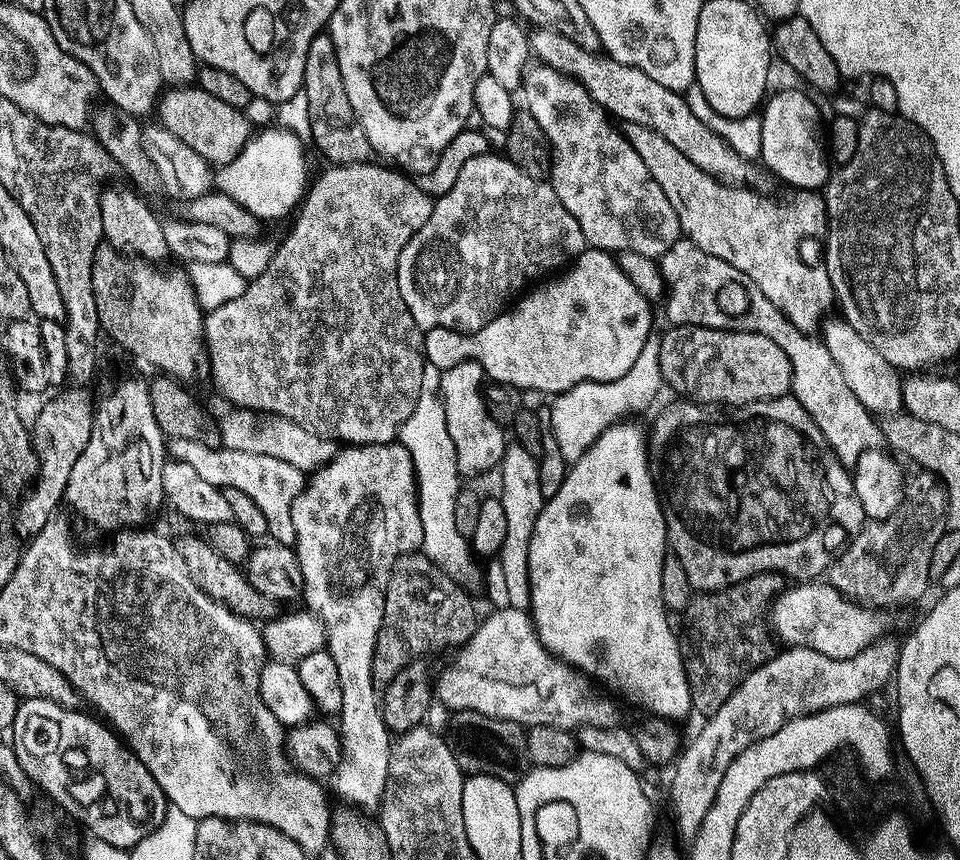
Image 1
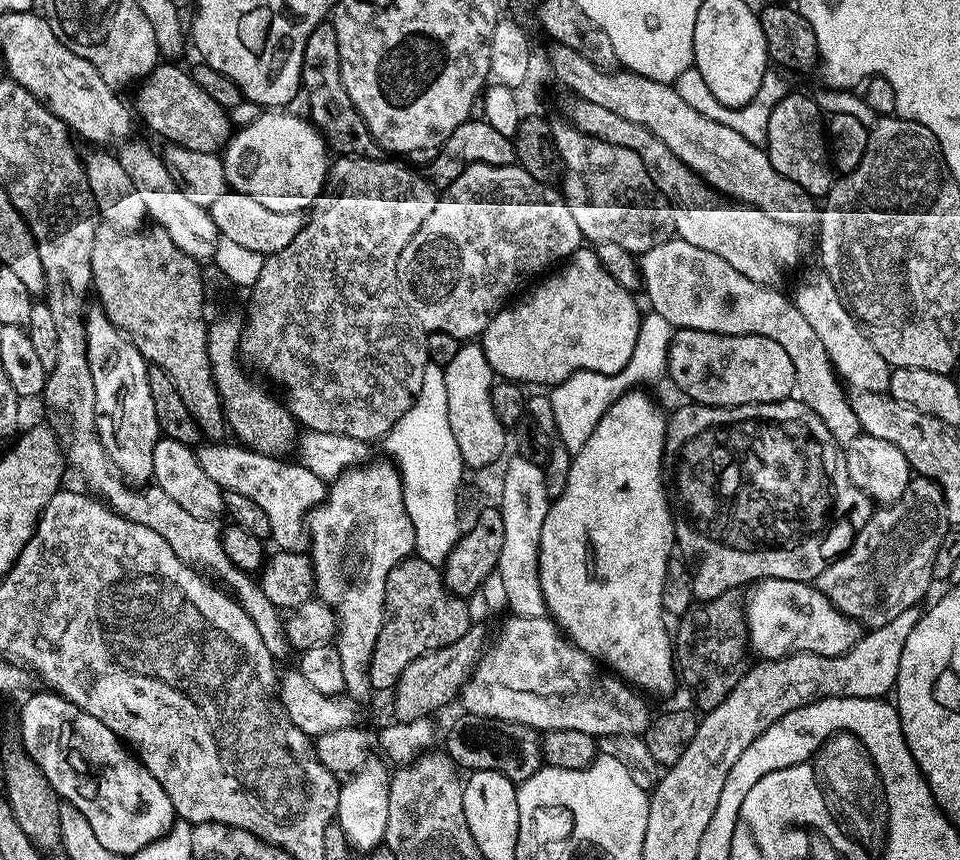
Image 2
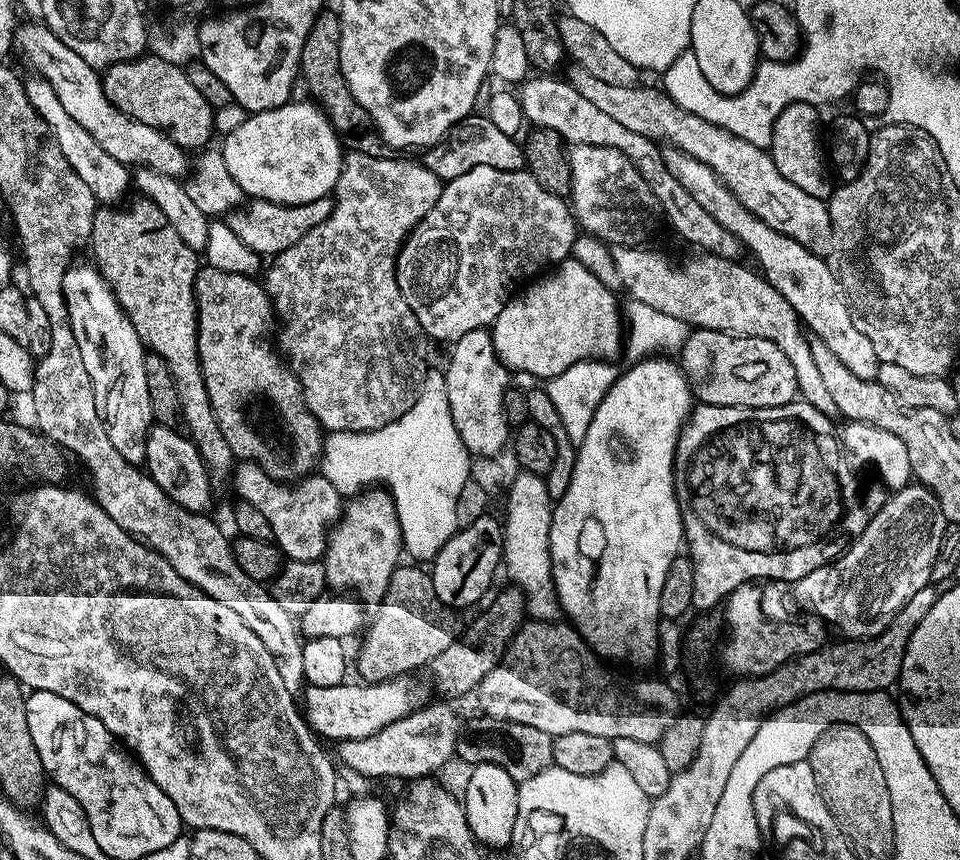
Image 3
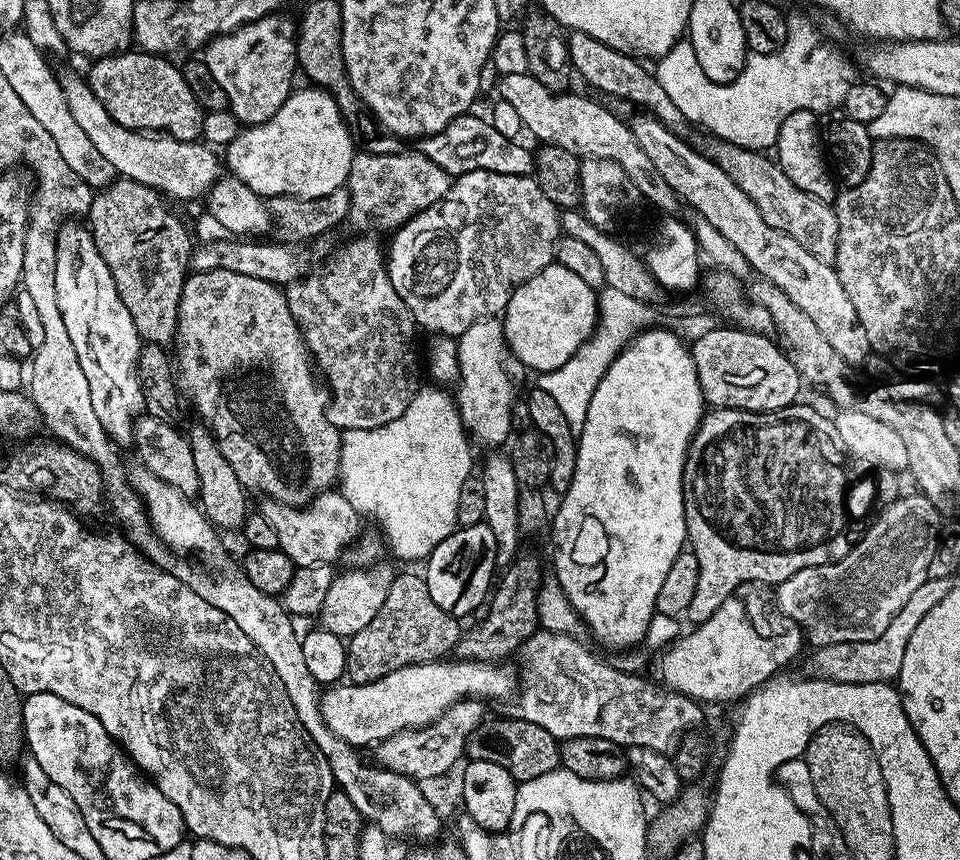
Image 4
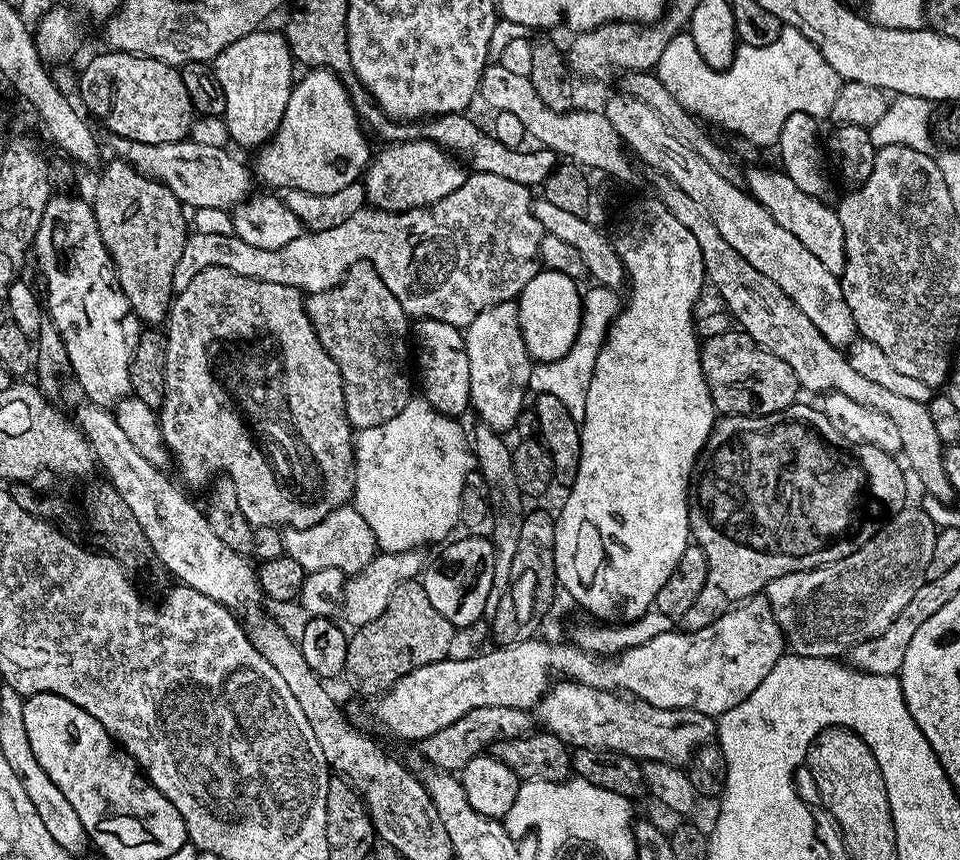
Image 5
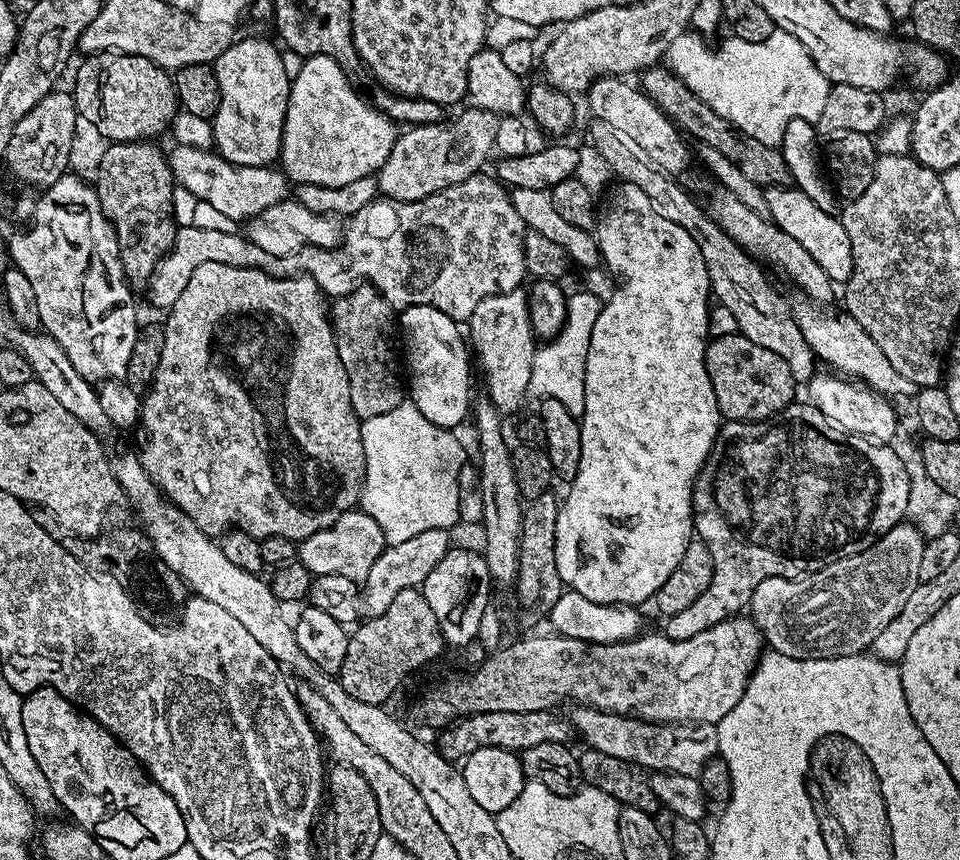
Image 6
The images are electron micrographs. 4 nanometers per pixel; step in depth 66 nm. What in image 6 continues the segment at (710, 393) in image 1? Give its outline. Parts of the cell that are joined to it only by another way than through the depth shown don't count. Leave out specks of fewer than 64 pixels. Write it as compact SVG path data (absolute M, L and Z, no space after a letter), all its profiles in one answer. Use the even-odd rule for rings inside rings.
M737 334L709 339L704 350L704 365L725 421L771 420L793 403L795 396L792 395L798 382L790 374L790 366L786 366L778 354L750 342L750 338Z

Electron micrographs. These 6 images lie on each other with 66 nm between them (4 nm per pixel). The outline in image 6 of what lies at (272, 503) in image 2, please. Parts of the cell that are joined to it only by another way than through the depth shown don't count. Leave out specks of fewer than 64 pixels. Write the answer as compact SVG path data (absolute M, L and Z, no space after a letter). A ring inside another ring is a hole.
M353 510L342 514L329 528L310 534L305 540L299 541L298 559L306 566L306 570L312 572L313 577L322 574L342 574L346 578L362 582L366 574L370 574L370 566L374 566L374 562L378 562L378 558L384 553L385 547L382 526L378 526L378 522L374 522L374 518L370 518L370 514L363 510Z

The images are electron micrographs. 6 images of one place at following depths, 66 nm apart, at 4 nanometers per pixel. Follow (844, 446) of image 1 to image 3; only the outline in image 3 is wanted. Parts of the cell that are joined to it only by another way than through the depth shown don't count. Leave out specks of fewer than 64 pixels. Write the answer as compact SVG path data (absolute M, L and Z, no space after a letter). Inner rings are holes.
M616 246L612 248L614 266L618 269L620 288L628 291L631 299L638 302L646 302L646 306L654 306L654 310L662 310L662 314L670 314L674 318L682 318L693 329L705 328L706 330L718 330L731 336L745 336L746 338L766 338L772 340L790 358L790 366L794 366L794 374L798 378L798 392L802 400L814 406L820 412L828 412L832 408L832 399L822 383L822 374L818 374L818 366L814 366L814 354L809 337L802 327L802 321L796 312L770 286L770 282L764 279L759 271L751 267L743 268L736 260L727 260L721 256L711 254L696 254L685 264L680 264L675 268L668 264L668 260L660 252L647 252L644 246Z

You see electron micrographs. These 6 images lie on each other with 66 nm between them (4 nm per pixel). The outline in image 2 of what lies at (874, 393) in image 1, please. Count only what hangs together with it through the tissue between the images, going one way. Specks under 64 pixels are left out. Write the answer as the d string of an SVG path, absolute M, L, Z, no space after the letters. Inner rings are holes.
M817 274L813 280L802 281L796 288L794 303L802 318L810 322L814 334L818 334L818 342L822 342L837 377L849 389L856 392L887 393L892 368L886 362L886 358L882 358L882 354L874 350L870 338L866 338L863 328L856 323L852 313L840 301L838 290L828 276Z

